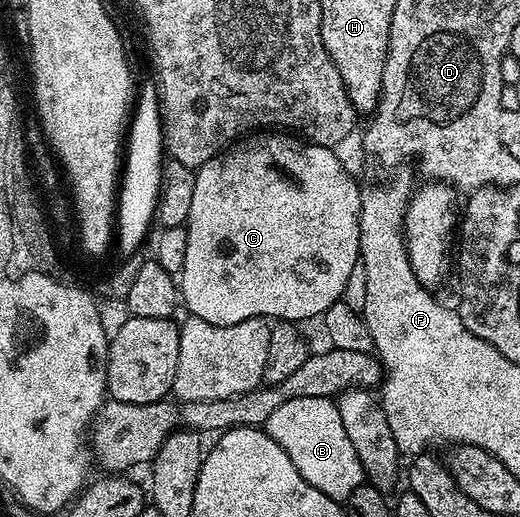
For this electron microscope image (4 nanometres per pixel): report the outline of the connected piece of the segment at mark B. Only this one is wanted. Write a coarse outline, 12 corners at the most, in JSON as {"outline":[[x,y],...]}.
{"outline":[[333,399],[278,404],[262,429],[302,480],[346,500],[364,466]]}

